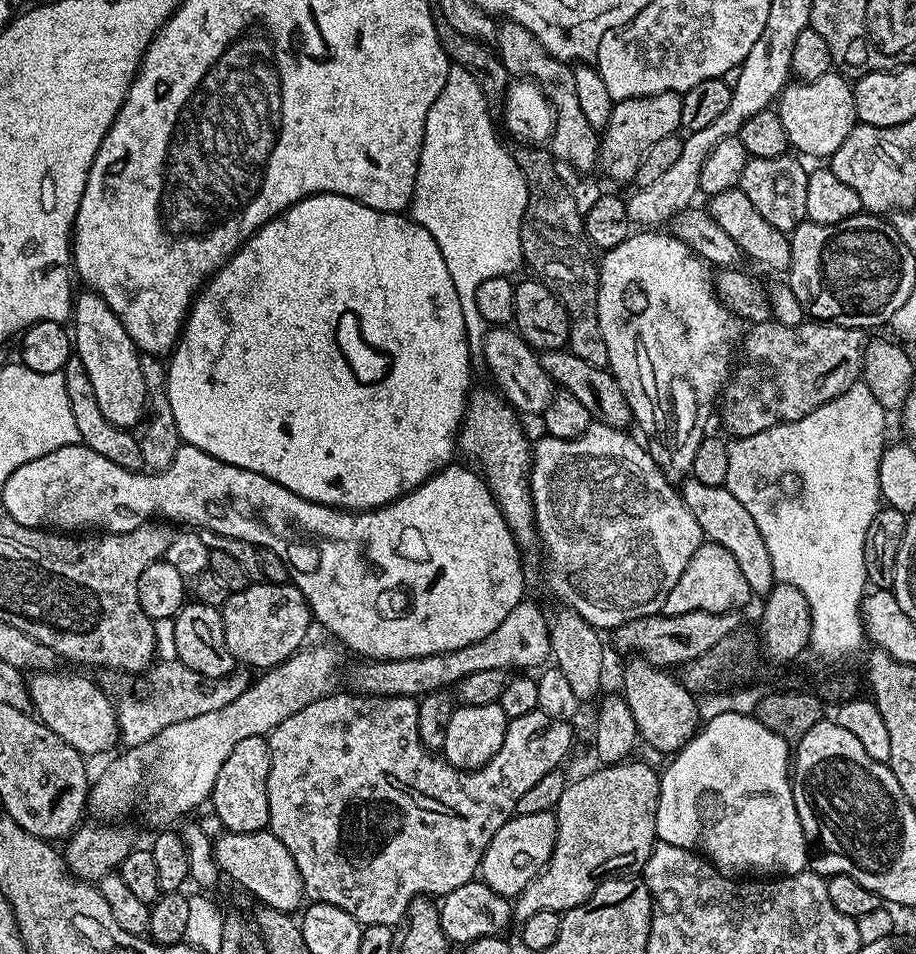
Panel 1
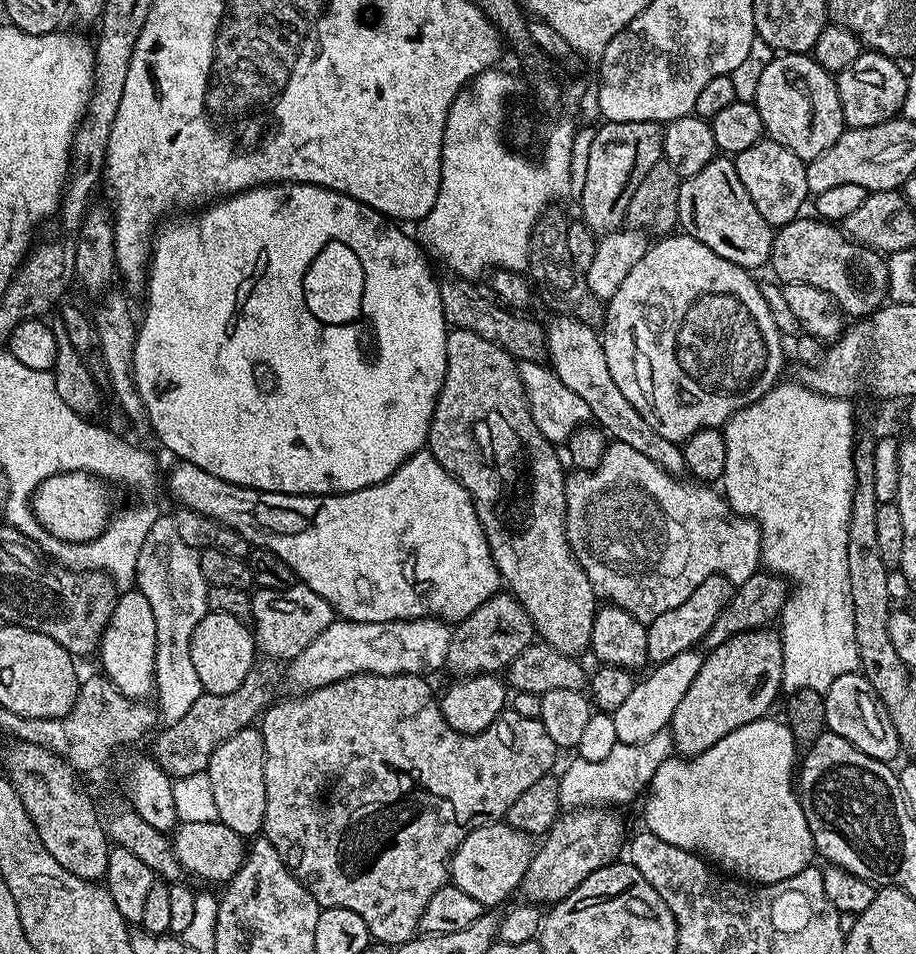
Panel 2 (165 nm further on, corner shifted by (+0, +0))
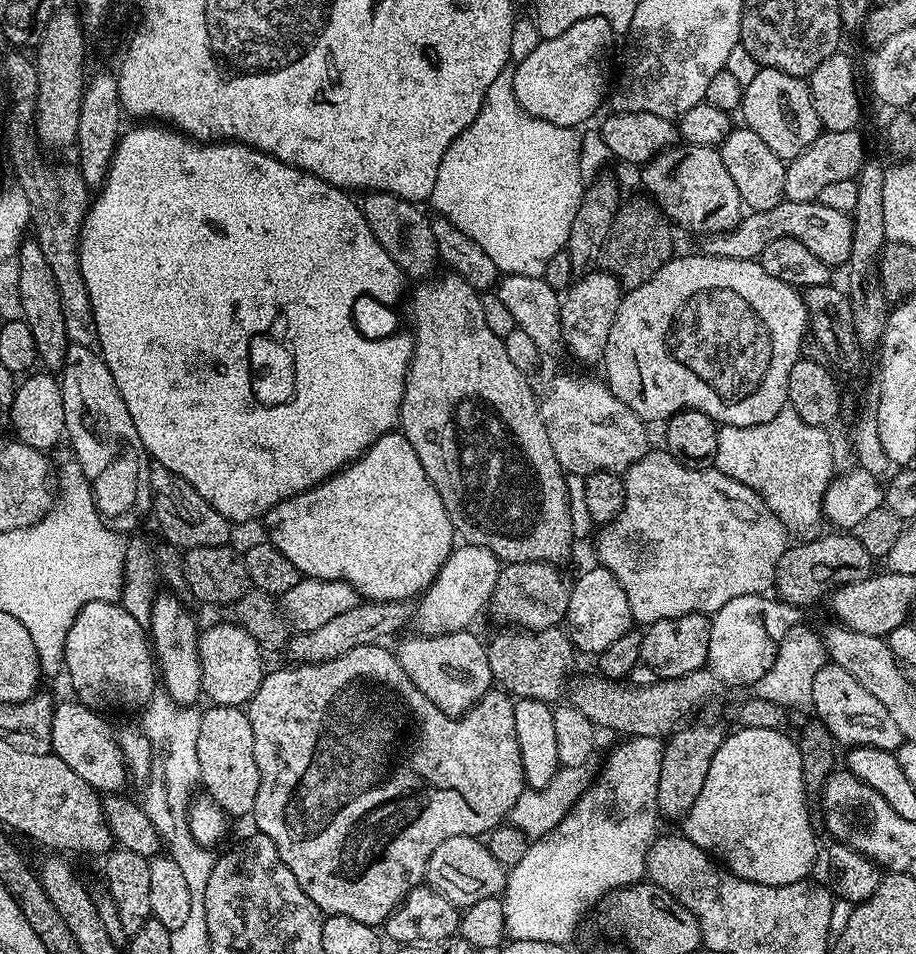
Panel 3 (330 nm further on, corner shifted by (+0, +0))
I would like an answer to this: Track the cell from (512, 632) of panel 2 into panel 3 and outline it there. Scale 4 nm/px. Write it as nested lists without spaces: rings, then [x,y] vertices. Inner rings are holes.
[[[542,562],[504,564],[498,574],[498,582],[494,582],[487,611],[492,611],[493,618],[501,620],[501,625],[515,626],[520,630],[538,632],[563,625],[568,615],[572,585],[569,577],[564,577],[560,570],[555,564]]]

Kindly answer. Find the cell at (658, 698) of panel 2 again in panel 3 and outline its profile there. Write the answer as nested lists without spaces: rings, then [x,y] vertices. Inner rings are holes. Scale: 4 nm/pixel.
[[[768,594],[732,598],[711,617],[706,667],[725,687],[753,687],[770,670],[786,634],[801,620],[801,609]]]

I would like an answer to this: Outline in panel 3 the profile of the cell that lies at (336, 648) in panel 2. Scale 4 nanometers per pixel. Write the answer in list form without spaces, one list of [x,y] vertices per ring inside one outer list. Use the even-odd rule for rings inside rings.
[[[461,543],[453,547],[434,582],[423,593],[419,601],[421,604],[415,605],[415,631],[421,636],[441,636],[447,632],[465,631],[471,625],[468,623],[480,611],[485,611],[494,590],[494,582],[498,582],[501,567],[502,561],[482,546]]]

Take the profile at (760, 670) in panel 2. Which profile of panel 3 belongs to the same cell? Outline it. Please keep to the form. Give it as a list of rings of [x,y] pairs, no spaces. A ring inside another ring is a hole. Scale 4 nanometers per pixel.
[[[692,724],[681,726],[667,737],[662,754],[662,774],[658,774],[658,798],[656,810],[661,817],[679,821],[694,806],[694,798],[698,798],[702,785],[706,782],[706,774],[710,774],[710,762],[714,762],[714,754],[718,754],[718,746],[722,746],[726,732],[718,725]]]

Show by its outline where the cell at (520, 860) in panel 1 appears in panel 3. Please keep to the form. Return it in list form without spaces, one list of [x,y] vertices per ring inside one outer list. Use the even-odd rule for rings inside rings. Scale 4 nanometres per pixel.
[[[455,836],[446,838],[434,854],[430,854],[427,883],[437,888],[450,902],[458,906],[467,906],[482,898],[500,896],[504,890],[506,868],[491,854],[487,843],[475,836]]]

